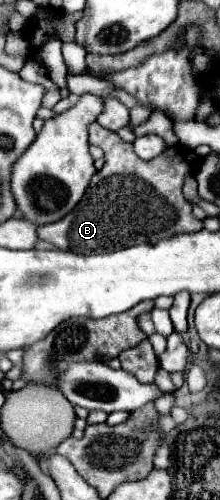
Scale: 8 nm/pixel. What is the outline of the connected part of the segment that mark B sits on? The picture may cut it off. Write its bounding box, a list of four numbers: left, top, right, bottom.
[39,123,203,255]

